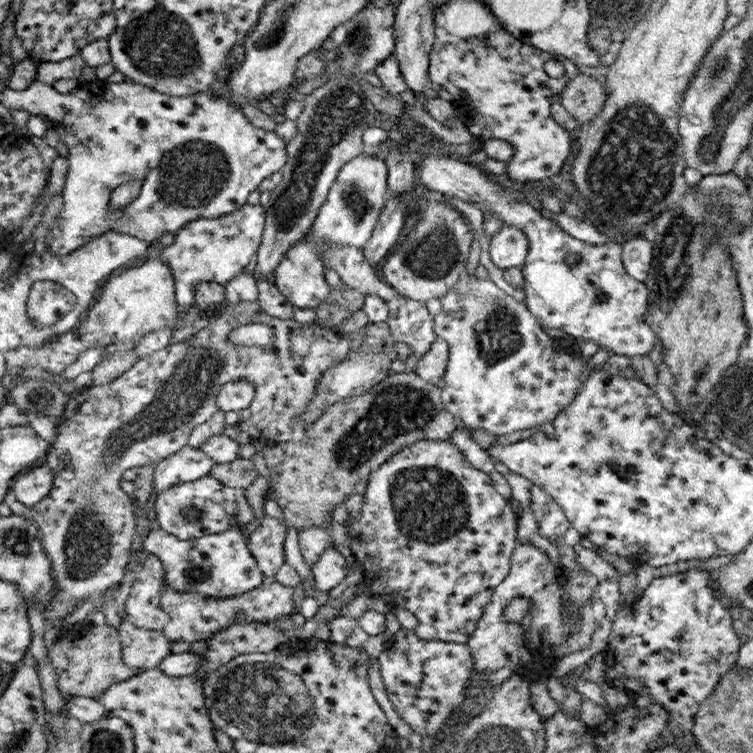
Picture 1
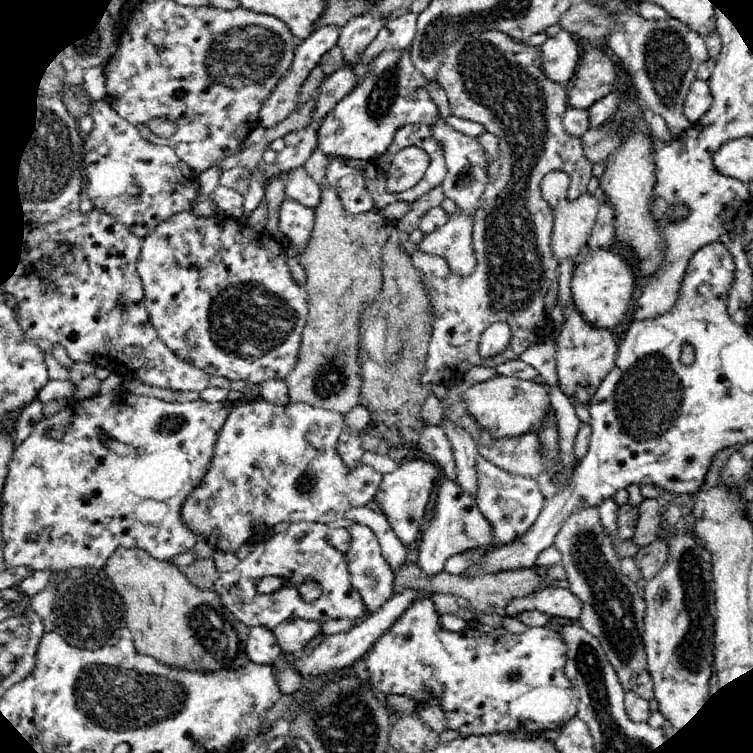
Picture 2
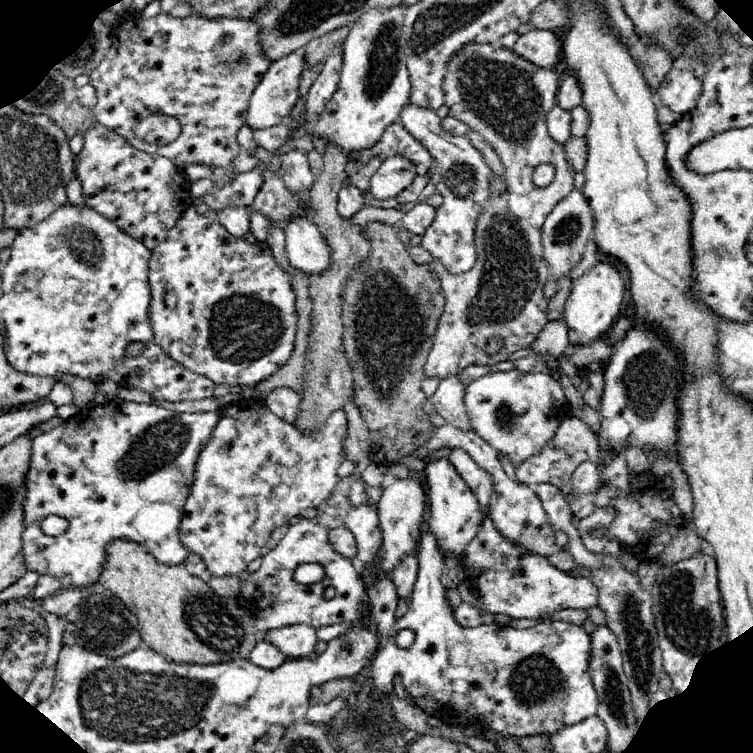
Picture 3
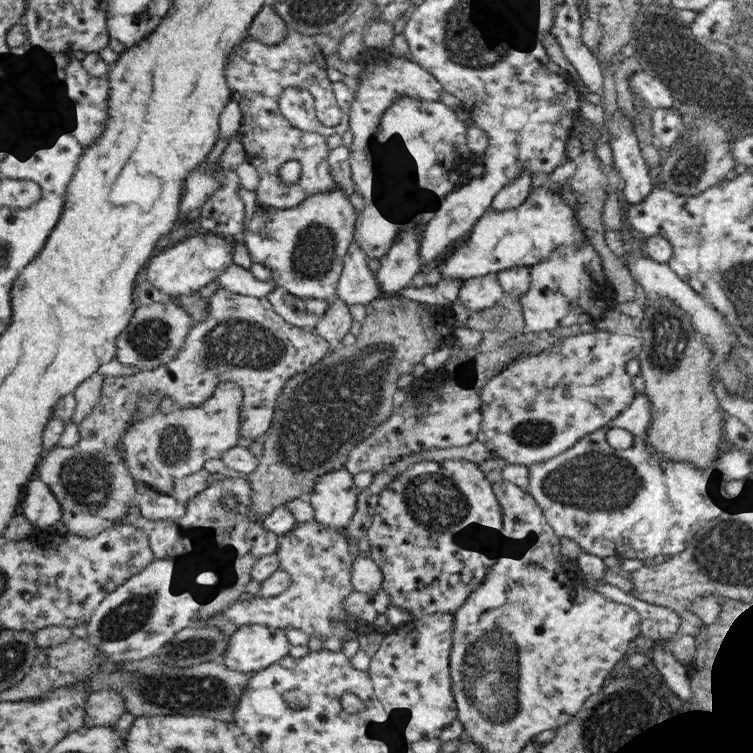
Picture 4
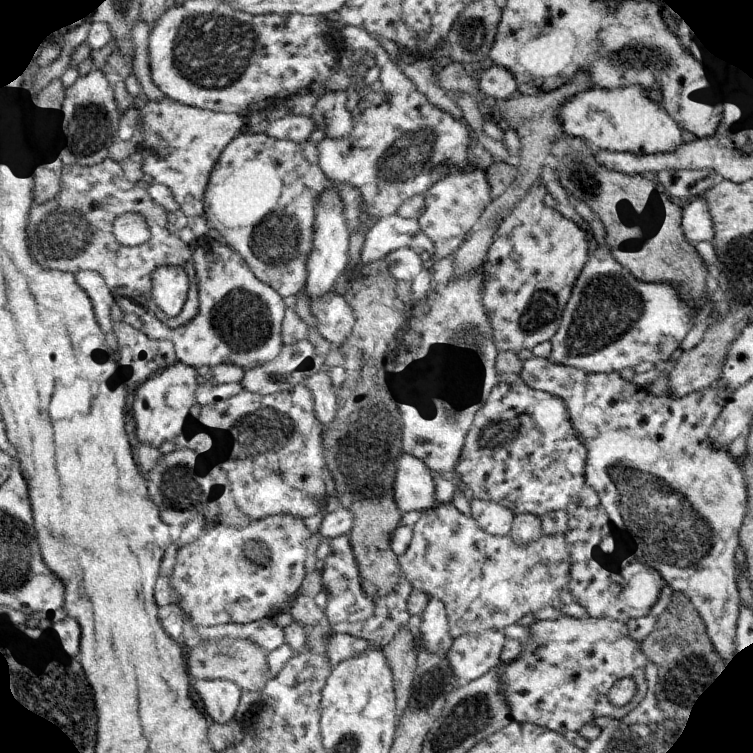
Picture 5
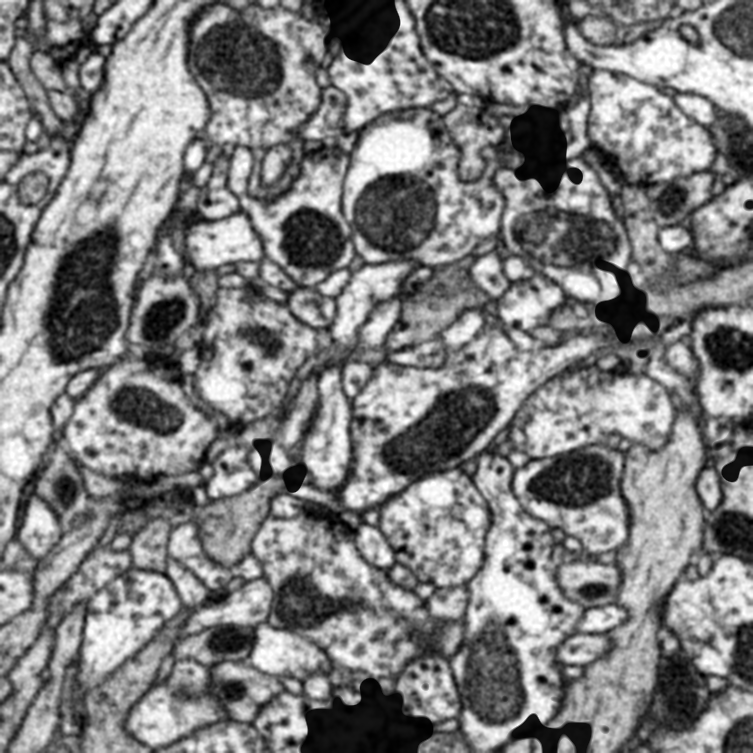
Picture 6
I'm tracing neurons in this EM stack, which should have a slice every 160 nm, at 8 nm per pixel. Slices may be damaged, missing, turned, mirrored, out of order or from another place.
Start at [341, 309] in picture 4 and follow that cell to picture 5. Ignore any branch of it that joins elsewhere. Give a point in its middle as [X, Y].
[320, 383]

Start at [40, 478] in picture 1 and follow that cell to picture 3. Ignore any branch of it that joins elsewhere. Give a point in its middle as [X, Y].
[540, 48]

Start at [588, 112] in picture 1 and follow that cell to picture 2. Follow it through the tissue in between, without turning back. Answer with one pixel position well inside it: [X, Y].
[408, 735]

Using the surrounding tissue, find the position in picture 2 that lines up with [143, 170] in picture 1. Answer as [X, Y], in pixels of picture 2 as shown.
[688, 372]

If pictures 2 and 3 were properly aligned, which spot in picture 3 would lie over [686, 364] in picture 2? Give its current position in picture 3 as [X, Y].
[685, 351]

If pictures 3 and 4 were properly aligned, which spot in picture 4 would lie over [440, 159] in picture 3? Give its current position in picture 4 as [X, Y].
[179, 487]

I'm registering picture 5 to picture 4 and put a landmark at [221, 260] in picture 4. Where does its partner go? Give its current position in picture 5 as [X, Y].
[183, 394]

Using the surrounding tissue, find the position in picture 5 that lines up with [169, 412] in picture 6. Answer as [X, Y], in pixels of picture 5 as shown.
[246, 542]

